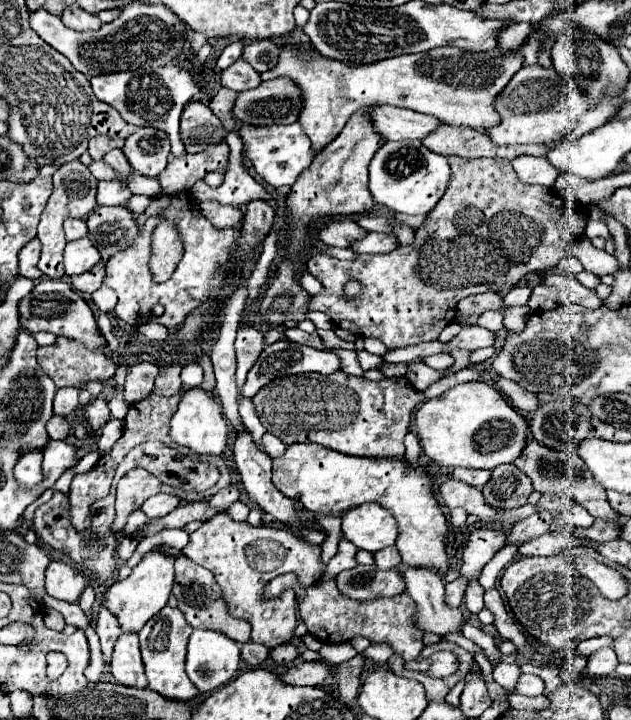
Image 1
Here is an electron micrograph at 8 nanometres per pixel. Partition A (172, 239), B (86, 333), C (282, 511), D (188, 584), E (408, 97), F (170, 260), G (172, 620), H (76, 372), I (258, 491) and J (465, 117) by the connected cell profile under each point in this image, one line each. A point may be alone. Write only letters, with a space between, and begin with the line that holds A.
A F
B
C I
D
E J
G
H

